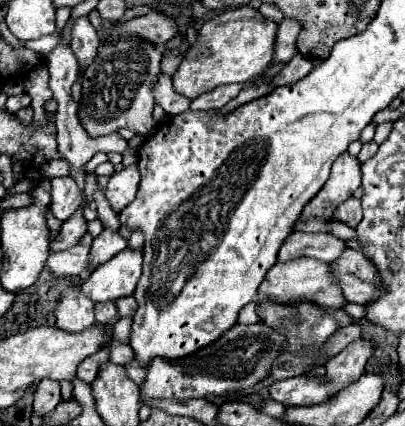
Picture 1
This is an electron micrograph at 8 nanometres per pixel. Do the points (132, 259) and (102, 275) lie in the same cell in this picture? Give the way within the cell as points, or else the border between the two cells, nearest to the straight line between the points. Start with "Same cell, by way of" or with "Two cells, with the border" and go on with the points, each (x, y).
Same cell, by way of (117, 264)

